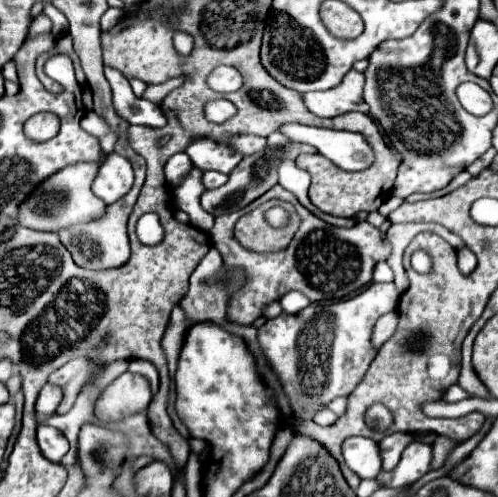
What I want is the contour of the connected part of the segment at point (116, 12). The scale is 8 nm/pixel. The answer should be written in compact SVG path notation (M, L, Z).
M109 7L108 10L103 14L100 20L100 28L103 31L111 29L117 23L121 21L124 16L124 12L121 9Z

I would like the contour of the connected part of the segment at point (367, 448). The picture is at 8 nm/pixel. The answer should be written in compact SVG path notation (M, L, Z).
M347 437L343 441L343 457L347 467L361 479L375 479L381 471L379 447L367 437Z

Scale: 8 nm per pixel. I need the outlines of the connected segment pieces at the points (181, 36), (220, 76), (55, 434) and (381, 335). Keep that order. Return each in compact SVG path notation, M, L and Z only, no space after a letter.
M175 33L173 45L179 55L189 55L193 51L193 39L187 33Z
M217 67L209 75L209 87L217 93L233 93L243 85L243 77L235 67Z
M49 425L37 427L37 443L43 457L47 457L49 461L61 461L63 455L69 451L69 443L65 435L59 429L49 427Z
M395 311L381 315L373 327L373 347L379 349L393 335L395 327L397 327L397 313Z

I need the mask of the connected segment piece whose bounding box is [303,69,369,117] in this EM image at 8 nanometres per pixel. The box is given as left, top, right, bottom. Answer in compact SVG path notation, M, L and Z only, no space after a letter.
M351 69L341 81L341 85L327 91L305 93L303 101L305 107L317 117L337 117L349 111L369 113L369 107L363 99L363 85L365 85L363 73Z

